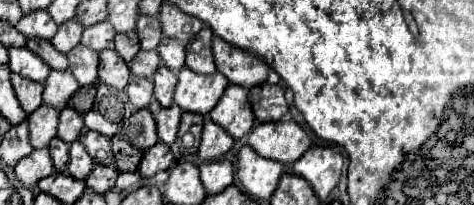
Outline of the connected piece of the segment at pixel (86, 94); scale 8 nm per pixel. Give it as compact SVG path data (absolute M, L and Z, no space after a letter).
M95 85L93 87L81 87L75 95L73 95L73 99L79 99L79 103L75 105L75 107L79 107L79 109L75 109L77 113L81 113L81 115L85 115L89 109L91 109L91 105L93 105L93 99L95 99Z

